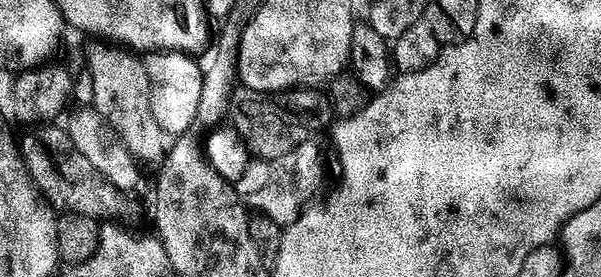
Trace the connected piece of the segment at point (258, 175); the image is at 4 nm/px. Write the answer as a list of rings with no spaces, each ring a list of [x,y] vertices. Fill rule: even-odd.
[[[304,148],[270,160],[250,159],[247,170],[243,170],[243,178],[235,182],[238,198],[246,209],[262,216],[270,216],[282,226],[297,221],[297,203],[300,202],[301,196],[308,194],[309,184],[317,180],[317,164],[313,161],[317,152],[313,148]]]

